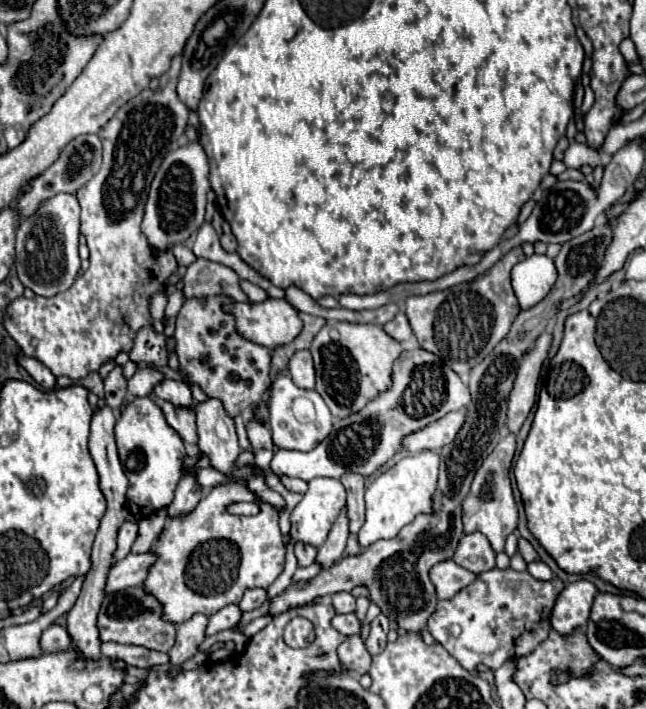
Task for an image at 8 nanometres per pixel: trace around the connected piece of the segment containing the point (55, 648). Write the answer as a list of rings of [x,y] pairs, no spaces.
[[[52,624],[40,636],[42,652],[60,652],[60,650],[66,650],[68,646],[70,646],[70,636],[64,626]]]

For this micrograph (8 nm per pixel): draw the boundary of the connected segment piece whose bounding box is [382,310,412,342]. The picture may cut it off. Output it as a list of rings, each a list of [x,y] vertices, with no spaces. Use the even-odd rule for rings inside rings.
[[[402,310],[396,314],[394,320],[386,322],[382,328],[384,328],[386,334],[390,334],[390,336],[392,336],[394,340],[398,340],[398,342],[406,342],[406,340],[412,338],[410,322],[408,322],[408,318],[406,318],[406,314],[404,314]]]

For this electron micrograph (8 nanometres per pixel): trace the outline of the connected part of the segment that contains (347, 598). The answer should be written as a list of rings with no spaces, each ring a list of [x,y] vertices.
[[[332,594],[332,606],[340,614],[354,612],[356,608],[356,598],[352,594]]]

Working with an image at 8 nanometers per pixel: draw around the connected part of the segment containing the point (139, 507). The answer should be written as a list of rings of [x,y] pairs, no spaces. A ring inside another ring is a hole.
[[[150,396],[134,398],[116,422],[116,444],[124,474],[130,480],[126,500],[130,510],[144,518],[146,510],[160,510],[166,508],[172,498],[178,480],[182,478],[182,460],[184,460],[184,442],[172,430],[160,410],[160,406],[150,400]]]

